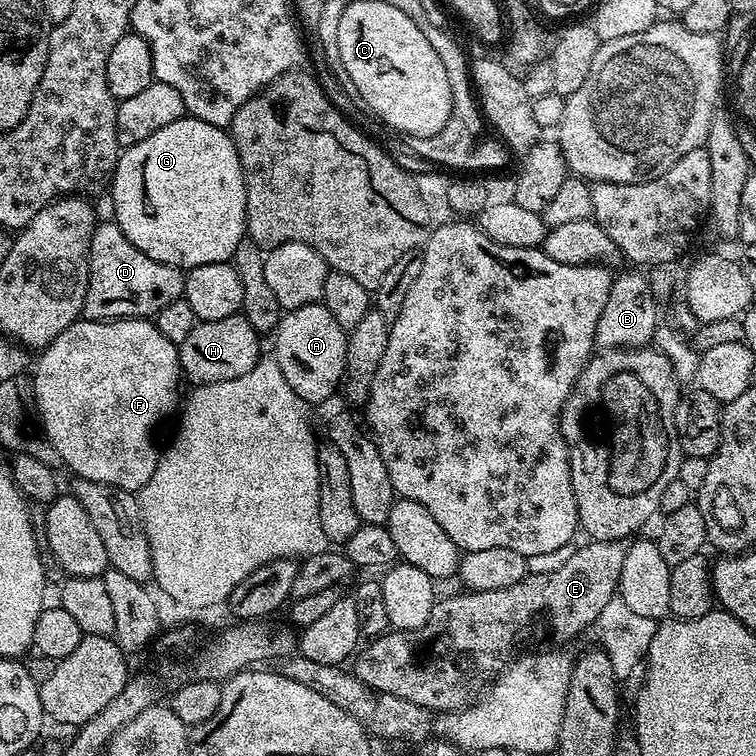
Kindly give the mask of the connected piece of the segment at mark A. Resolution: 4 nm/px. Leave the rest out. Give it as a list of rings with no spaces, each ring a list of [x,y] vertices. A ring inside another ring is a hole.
[[[323,303],[307,304],[306,306],[291,308],[281,315],[279,326],[274,333],[273,353],[279,362],[280,374],[286,378],[287,384],[300,398],[309,405],[316,406],[326,401],[344,380],[345,354],[348,345],[347,331],[338,325],[330,310],[326,310]]]

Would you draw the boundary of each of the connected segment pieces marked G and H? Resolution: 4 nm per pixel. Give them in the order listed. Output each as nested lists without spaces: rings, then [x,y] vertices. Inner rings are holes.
[[[185,114],[178,122],[170,122],[170,126],[162,126],[162,130],[150,134],[150,138],[142,138],[142,142],[123,149],[116,161],[116,170],[110,177],[111,184],[112,208],[116,211],[114,223],[122,230],[122,234],[126,234],[126,238],[135,248],[142,250],[142,254],[146,254],[146,258],[154,258],[154,262],[169,264],[181,270],[206,266],[207,264],[226,264],[231,261],[233,254],[238,250],[240,241],[245,239],[244,207],[246,206],[246,198],[244,197],[244,175],[240,169],[240,159],[231,135],[223,128],[210,126],[210,122],[202,122]]]
[[[243,314],[217,320],[201,320],[186,337],[186,342],[179,344],[180,370],[185,377],[193,380],[196,386],[226,382],[230,378],[242,378],[242,374],[250,374],[254,366],[262,359],[260,352],[261,333],[250,326]]]

